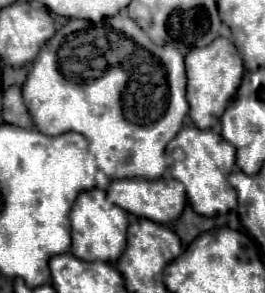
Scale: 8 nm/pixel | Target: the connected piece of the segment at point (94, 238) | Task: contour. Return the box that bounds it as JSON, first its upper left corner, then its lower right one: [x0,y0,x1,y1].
[70,188,128,262]

